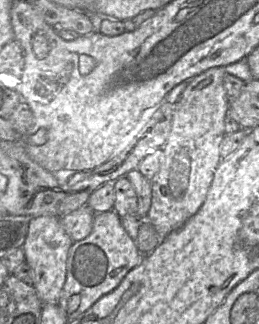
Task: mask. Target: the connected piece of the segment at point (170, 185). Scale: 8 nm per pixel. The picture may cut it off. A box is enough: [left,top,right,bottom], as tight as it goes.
[149,67,229,238]

